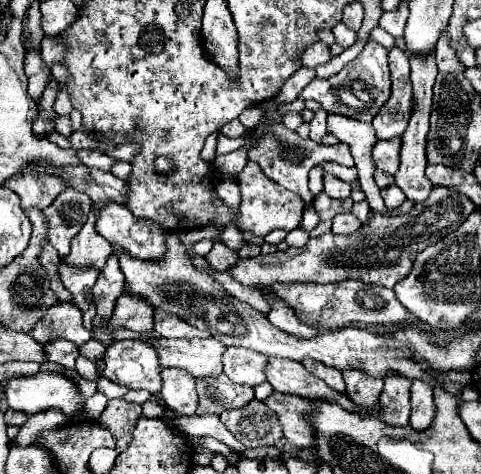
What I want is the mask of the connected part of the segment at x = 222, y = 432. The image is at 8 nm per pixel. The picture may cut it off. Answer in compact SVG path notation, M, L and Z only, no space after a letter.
M180 415L180 417L176 417L176 425L182 433L186 433L190 437L214 437L234 451L240 449L240 443L236 443L236 439L232 439L232 433L226 431L226 427L224 427L224 423L220 423L218 415L190 415L190 417Z

